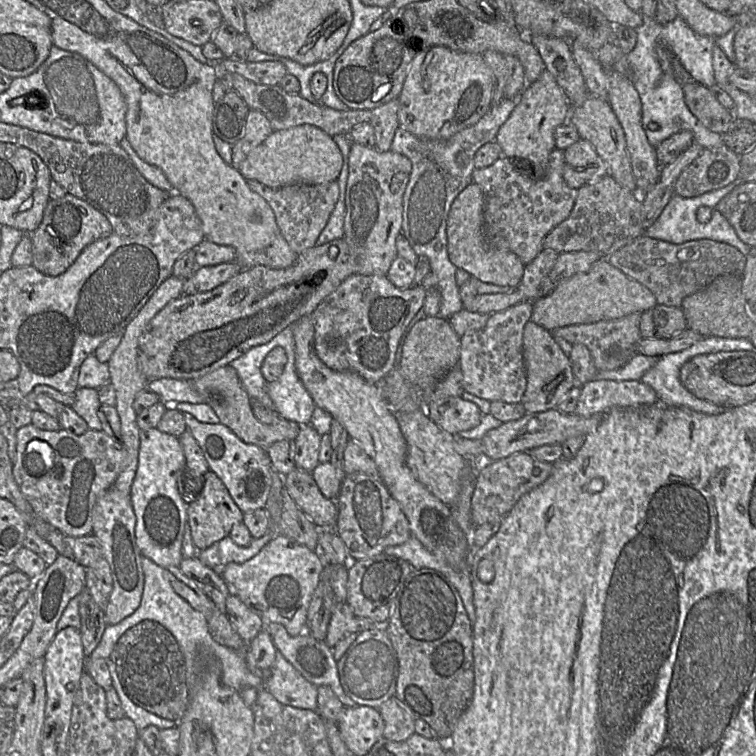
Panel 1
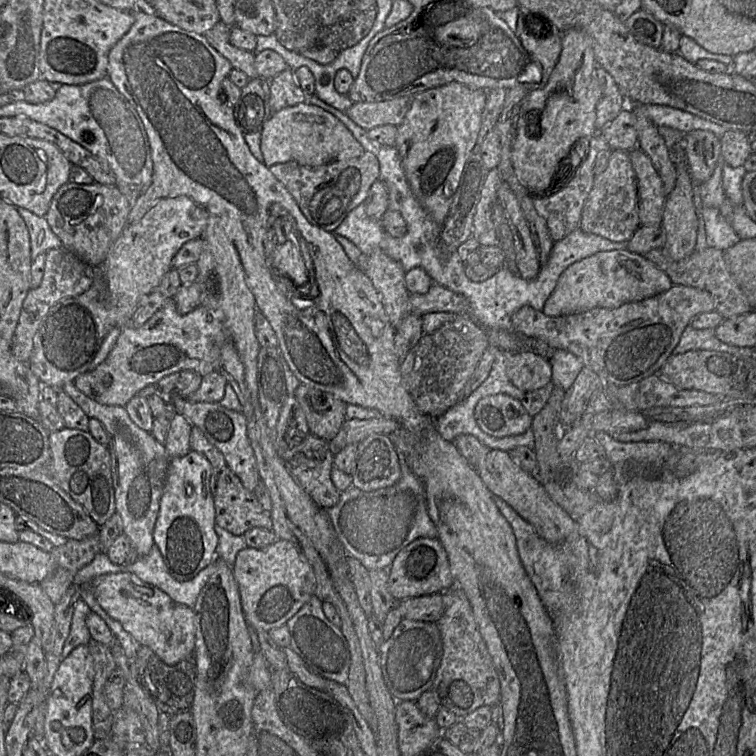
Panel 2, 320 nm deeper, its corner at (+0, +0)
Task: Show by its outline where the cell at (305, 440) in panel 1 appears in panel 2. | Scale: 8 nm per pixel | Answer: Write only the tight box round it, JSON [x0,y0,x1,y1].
[294,383,347,441]

